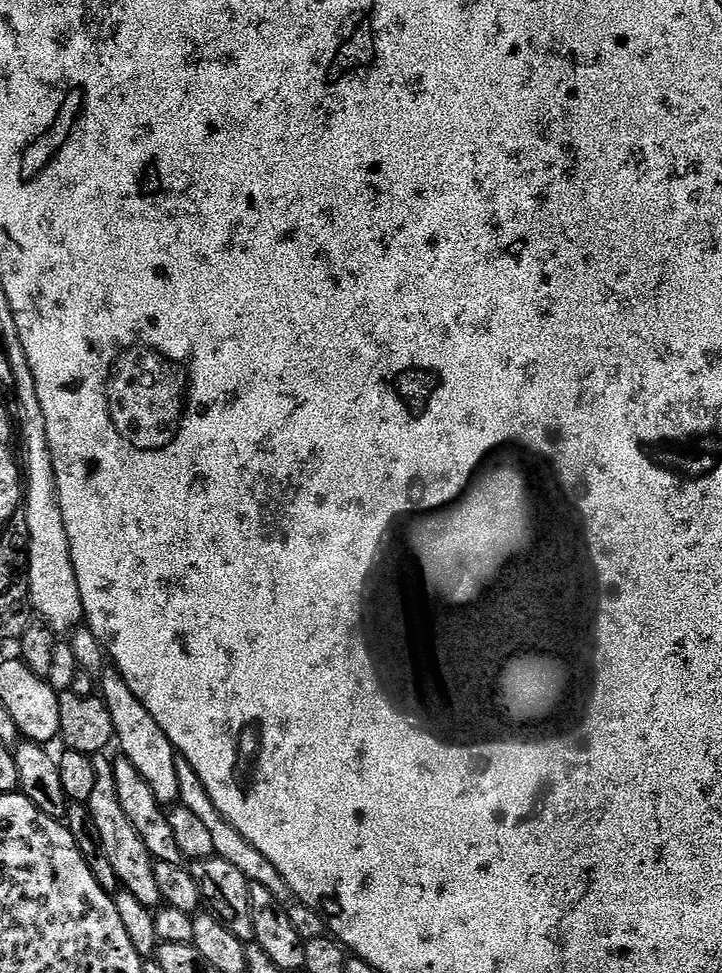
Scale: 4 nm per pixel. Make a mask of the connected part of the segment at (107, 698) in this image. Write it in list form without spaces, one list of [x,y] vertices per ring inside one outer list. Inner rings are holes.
[[[106,664],[104,666],[98,686],[102,688],[100,690],[101,699],[110,710],[118,744],[120,740],[121,753],[140,772],[142,778],[146,780],[148,788],[152,790],[155,800],[161,806],[177,803],[181,797],[179,768],[176,764],[178,754],[166,737],[165,731],[158,725],[158,722],[155,722],[154,716],[142,706],[142,702],[138,701],[133,691],[126,686],[125,680],[115,665]]]

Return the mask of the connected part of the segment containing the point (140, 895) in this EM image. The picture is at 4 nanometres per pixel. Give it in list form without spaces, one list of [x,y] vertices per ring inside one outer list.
[[[96,794],[88,799],[87,808],[100,833],[105,854],[119,880],[119,885],[123,889],[128,889],[142,905],[149,908],[157,907],[161,903],[161,898],[156,876],[154,876],[155,860],[144,846],[144,842],[138,836],[132,822],[126,818],[122,806],[119,802],[114,802],[110,798],[110,794]]]

